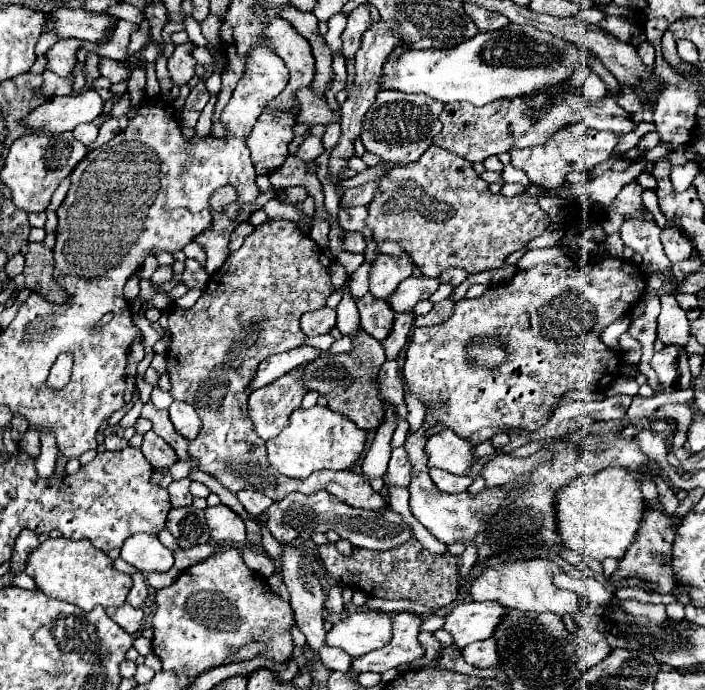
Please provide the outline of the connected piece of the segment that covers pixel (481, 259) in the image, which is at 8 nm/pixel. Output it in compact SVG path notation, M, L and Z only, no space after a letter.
M432 145L416 163L400 163L380 179L374 201L368 205L366 225L372 229L376 243L400 243L426 277L438 277L450 267L460 267L470 275L504 267L506 257L542 235L542 231L550 225L550 219L538 207L538 197L528 193L520 193L516 197L504 197L502 193L492 195L488 183L476 175L466 159Z

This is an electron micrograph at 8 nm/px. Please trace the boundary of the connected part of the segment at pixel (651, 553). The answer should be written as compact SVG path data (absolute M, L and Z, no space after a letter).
M662 509L660 511L646 511L636 541L628 547L626 555L620 559L620 567L610 577L610 581L620 581L630 575L636 575L644 583L648 583L654 591L672 593L672 589L676 587L676 581L672 579L672 567L670 567L670 551L672 551L674 537L676 537L676 529L670 521L670 515L666 515Z

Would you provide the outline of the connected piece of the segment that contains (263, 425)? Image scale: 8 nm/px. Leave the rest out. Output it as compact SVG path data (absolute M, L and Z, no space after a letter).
M302 367L282 375L274 383L256 389L250 395L248 415L260 439L270 441L276 435L280 435L284 425L288 425L288 417L292 415L292 411L300 407L300 401L304 397L300 369Z

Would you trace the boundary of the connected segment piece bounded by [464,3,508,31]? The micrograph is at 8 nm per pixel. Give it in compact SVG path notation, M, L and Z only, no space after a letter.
M464 3L464 9L468 13L468 17L476 23L476 27L480 31L496 31L496 29L502 29L504 25L508 25L508 19L504 15L498 15L498 13L490 13L478 5L472 5L472 3Z

